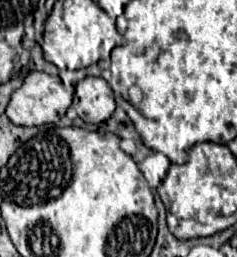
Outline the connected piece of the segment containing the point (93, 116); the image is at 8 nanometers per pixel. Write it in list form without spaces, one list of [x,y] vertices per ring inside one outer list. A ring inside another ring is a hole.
[[[86,76],[82,82],[76,84],[72,106],[86,124],[106,122],[116,108],[112,88],[104,78],[96,76]]]

